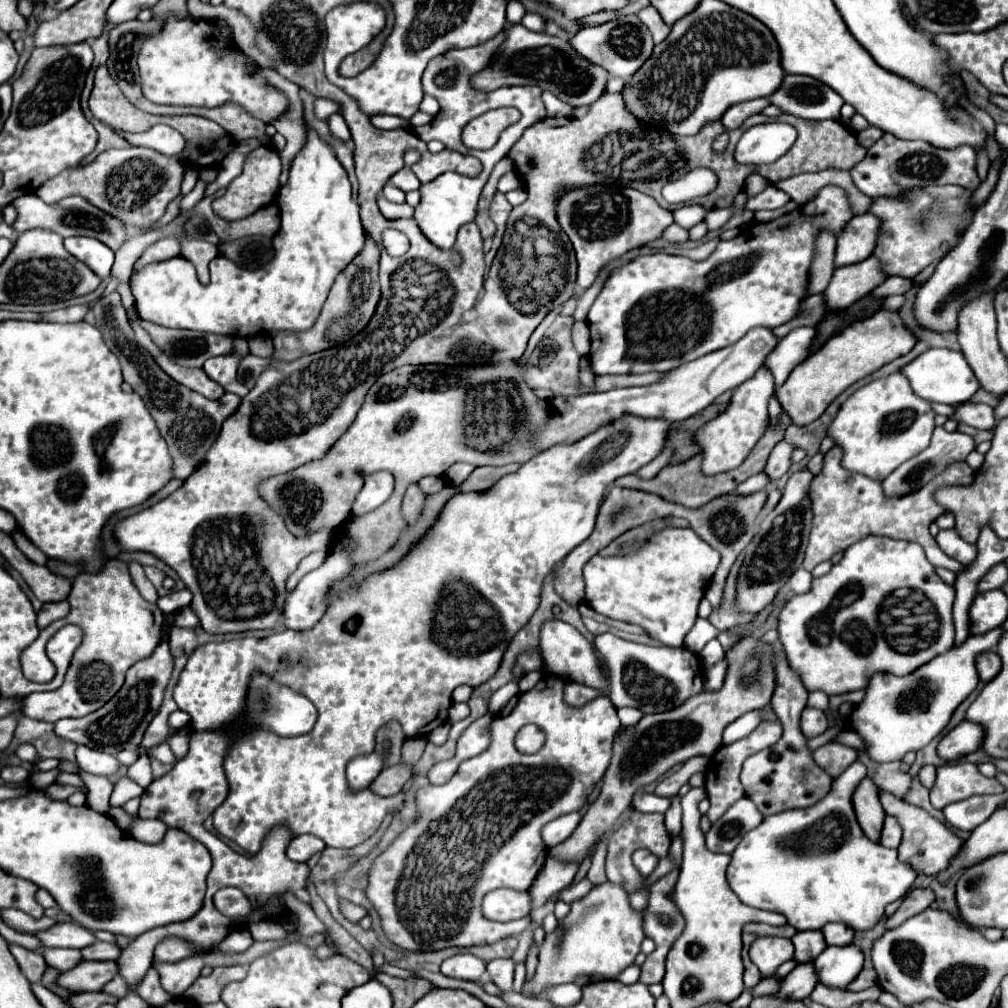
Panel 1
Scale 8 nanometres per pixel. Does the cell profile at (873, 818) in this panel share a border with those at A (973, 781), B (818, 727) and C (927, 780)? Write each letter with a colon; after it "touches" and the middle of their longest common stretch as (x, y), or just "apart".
A: apart
B: apart
C: apart

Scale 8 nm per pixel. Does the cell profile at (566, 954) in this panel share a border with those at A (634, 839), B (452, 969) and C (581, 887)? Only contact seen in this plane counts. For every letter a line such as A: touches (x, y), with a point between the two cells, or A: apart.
A: touches (619, 885)
B: apart
C: touches (584, 896)

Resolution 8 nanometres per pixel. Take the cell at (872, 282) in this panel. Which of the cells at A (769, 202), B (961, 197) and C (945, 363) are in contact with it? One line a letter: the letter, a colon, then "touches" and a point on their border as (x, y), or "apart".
A: apart
B: touches (881, 264)
C: apart

